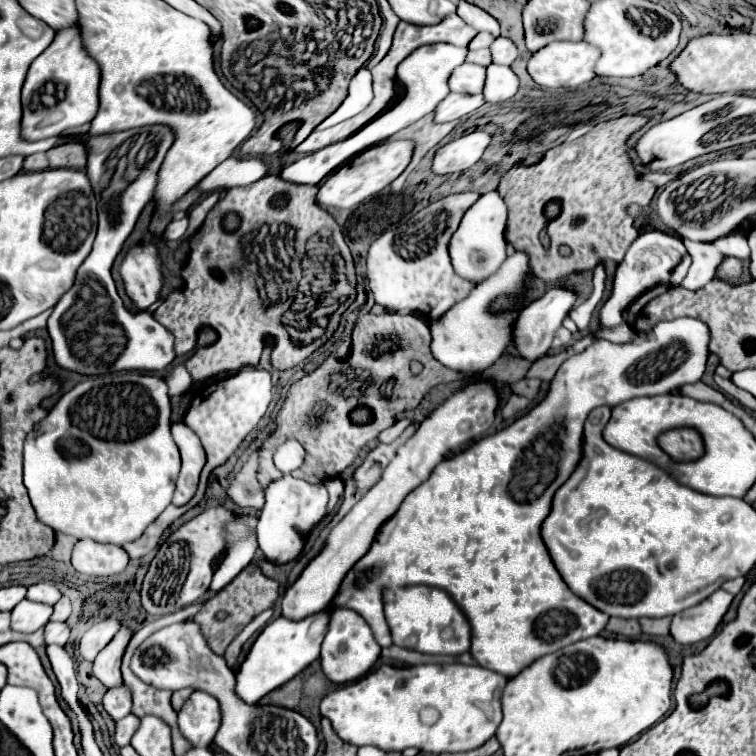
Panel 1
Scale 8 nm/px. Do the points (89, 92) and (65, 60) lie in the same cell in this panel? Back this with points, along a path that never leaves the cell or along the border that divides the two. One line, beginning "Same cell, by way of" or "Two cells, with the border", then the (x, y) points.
Same cell, by way of (76, 79)

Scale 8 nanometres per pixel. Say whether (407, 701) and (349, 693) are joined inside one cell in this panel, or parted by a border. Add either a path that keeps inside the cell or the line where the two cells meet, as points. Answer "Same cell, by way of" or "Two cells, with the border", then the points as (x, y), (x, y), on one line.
Same cell, by way of (377, 708)

